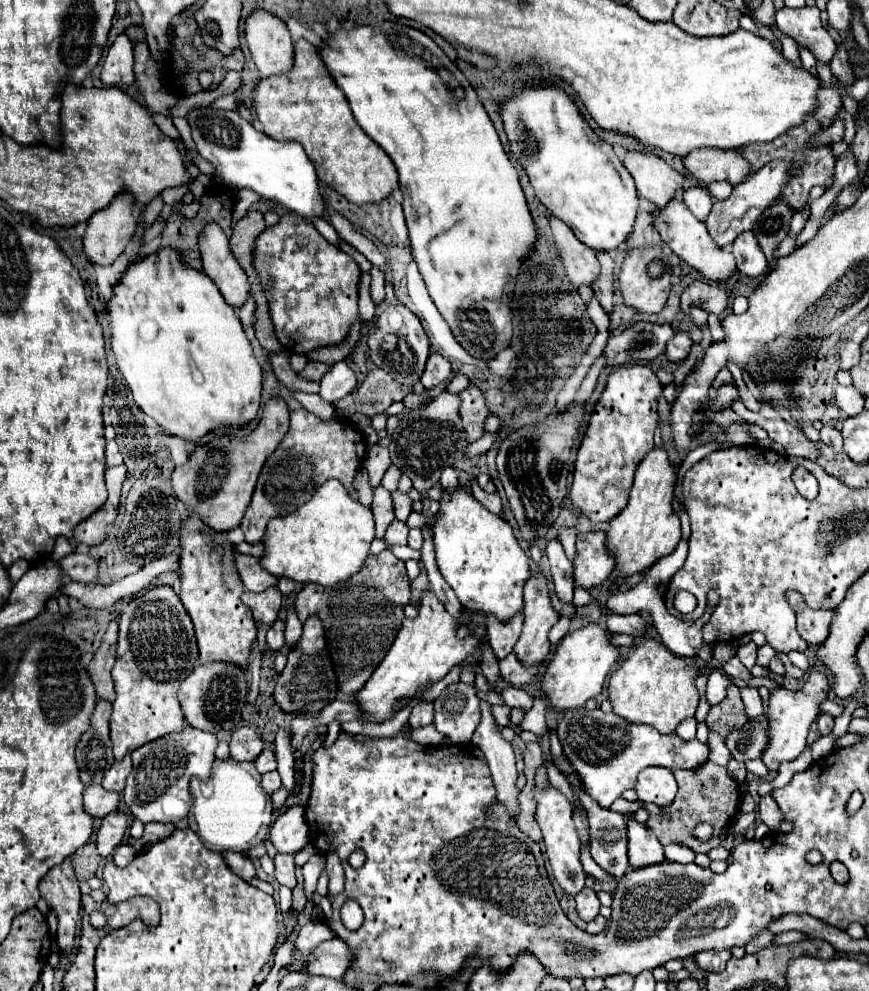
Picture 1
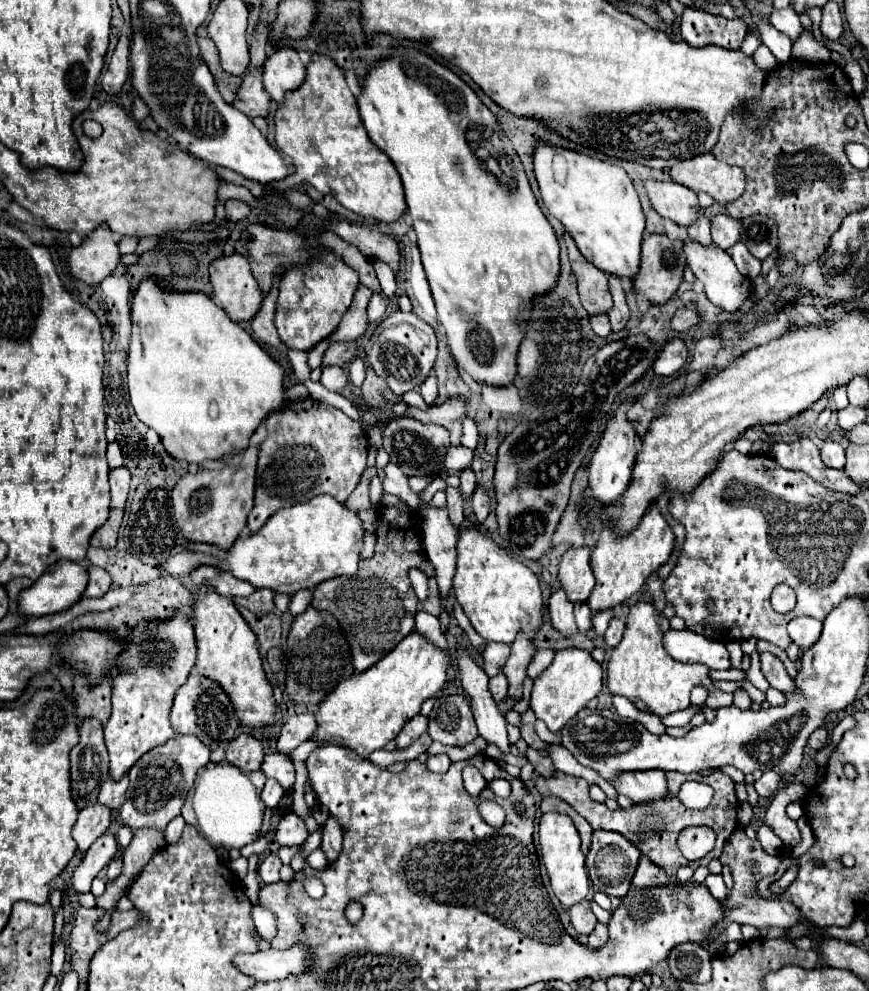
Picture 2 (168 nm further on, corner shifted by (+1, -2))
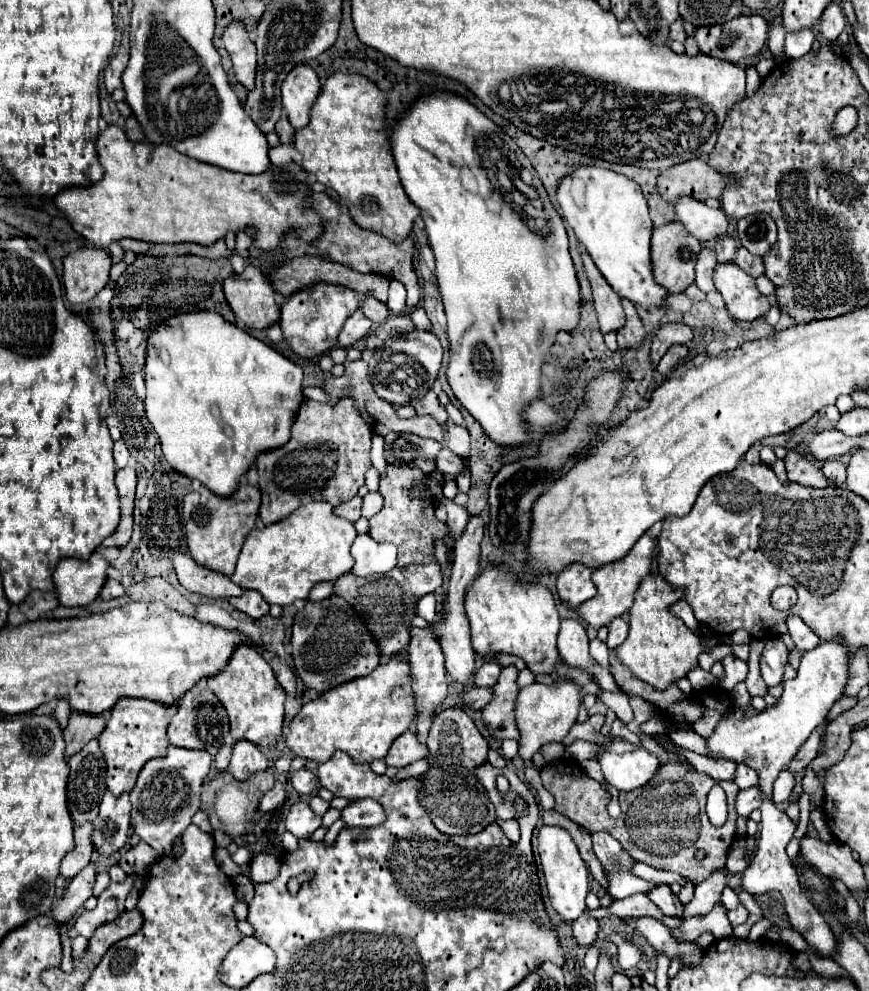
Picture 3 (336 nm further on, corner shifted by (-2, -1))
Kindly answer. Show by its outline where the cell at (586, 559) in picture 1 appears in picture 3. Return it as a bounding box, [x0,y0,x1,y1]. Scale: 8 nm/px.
[557,563,595,609]

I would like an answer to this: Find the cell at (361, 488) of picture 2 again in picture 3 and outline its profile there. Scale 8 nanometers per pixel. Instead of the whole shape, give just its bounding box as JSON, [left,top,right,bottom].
[333,495,361,523]

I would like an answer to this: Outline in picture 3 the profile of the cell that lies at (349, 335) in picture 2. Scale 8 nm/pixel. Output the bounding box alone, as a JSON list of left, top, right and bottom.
[363,297,389,323]

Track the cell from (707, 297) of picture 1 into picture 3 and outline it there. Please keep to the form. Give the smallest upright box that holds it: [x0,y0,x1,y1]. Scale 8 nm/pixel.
[651,323,693,367]

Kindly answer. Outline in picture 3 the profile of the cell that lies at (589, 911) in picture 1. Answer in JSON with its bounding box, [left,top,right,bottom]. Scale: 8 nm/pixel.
[573,913,599,947]

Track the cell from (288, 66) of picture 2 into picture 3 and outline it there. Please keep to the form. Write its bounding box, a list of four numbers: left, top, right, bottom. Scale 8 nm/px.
[281,65,319,129]

